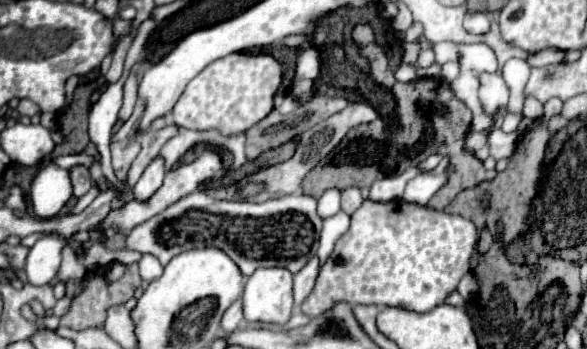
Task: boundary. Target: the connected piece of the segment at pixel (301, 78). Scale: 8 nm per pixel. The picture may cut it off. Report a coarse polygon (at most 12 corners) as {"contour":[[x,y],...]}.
{"contour":[[318,49],[298,55],[290,97],[302,101],[320,75]]}

